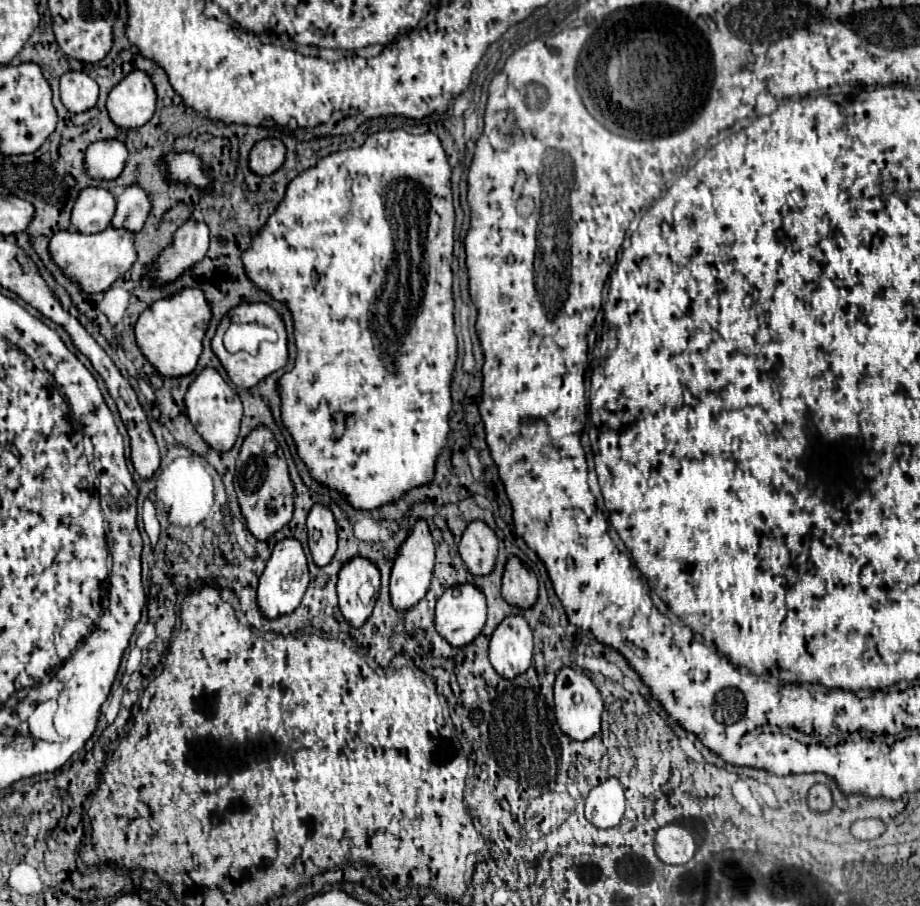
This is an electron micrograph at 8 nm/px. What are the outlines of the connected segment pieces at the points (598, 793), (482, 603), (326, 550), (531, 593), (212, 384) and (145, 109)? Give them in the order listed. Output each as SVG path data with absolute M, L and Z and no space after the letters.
M616 778L606 780L604 784L590 790L586 796L586 820L592 822L596 828L614 828L620 824L624 816L626 798L622 786Z
M474 584L448 588L436 604L436 632L454 648L468 646L486 624L486 600Z
M316 504L308 514L308 548L316 566L326 566L336 552L336 522L328 508Z
M510 558L502 578L502 598L522 610L532 608L538 598L536 574L526 570L518 558Z
M204 368L194 378L194 382L186 390L184 404L192 426L196 426L196 432L204 438L204 442L208 442L208 446L212 446L212 450L228 452L234 446L240 432L242 402L238 394L230 388L230 384L214 368Z
M134 70L122 82L118 82L106 100L110 120L118 128L144 126L156 108L156 92L148 74Z

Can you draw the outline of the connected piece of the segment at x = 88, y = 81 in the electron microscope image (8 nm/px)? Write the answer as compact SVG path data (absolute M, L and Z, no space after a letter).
M66 72L60 78L60 98L72 114L90 110L98 100L98 84L84 72Z

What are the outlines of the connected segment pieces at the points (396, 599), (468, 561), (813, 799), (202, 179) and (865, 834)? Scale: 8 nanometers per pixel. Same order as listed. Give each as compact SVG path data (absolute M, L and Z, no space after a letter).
M418 520L412 528L412 534L400 546L390 576L390 602L396 610L410 610L416 602L420 602L426 596L432 578L432 568L434 568L434 542L426 522Z
M470 522L458 548L470 574L486 576L494 570L498 558L498 538L484 522Z
M814 784L808 792L808 808L812 812L828 812L832 808L832 794L826 784Z
M184 152L184 154L170 154L168 156L168 170L172 180L180 180L186 184L196 184L198 188L206 188L210 184L208 174L202 170L202 162L196 154Z
M866 818L866 820L856 820L850 826L850 834L858 840L874 840L878 838L882 832L886 830L882 820L874 820L874 818Z

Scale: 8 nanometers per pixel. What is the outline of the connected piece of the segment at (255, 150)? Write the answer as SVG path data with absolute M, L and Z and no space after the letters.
M266 138L256 142L256 146L252 146L248 154L248 166L254 174L266 176L276 172L284 164L284 154L286 154L286 146L280 140Z

